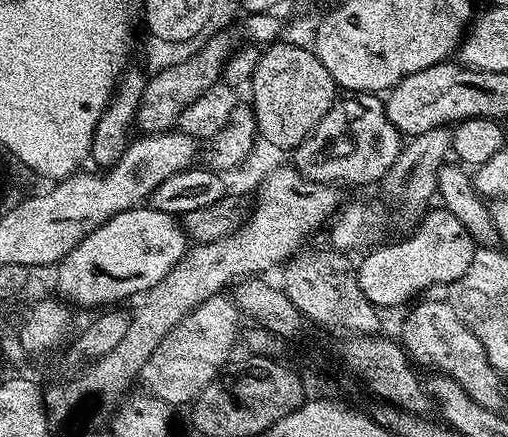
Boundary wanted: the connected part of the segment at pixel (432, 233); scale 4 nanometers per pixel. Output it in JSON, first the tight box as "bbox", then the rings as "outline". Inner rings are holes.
{"bbox":[358,206,477,308],"outline":[[[435,206],[416,225],[415,232],[411,235],[411,251],[383,251],[379,255],[379,271],[358,272],[361,293],[365,293],[365,297],[375,308],[399,307],[407,302],[410,304],[416,297],[427,293],[422,291],[427,291],[430,287],[442,288],[455,282],[469,269],[477,248],[475,240],[471,238],[465,225],[461,225],[461,221],[457,221],[457,217],[453,217],[453,213],[449,213],[446,207]]]}

